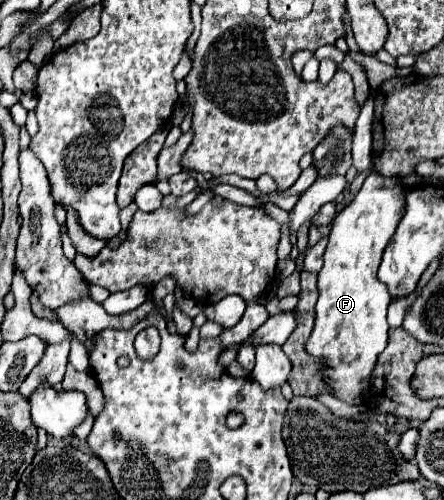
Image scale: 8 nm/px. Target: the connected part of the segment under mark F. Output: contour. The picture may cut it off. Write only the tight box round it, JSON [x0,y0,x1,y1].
[306,172,408,404]

